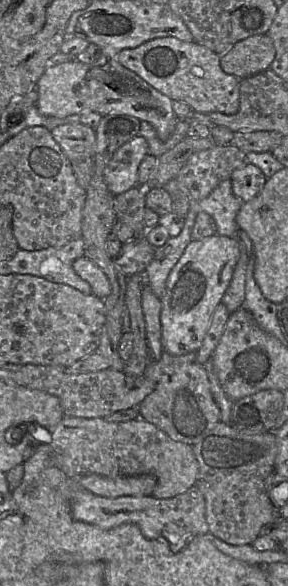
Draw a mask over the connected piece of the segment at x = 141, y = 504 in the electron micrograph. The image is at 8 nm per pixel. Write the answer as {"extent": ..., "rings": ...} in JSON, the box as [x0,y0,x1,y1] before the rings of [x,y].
{"extent":[70,485,209,551],"rings":[[[197,485],[192,486],[183,494],[168,499],[157,498],[154,495],[109,498],[76,487],[70,496],[70,508],[74,519],[102,529],[116,528],[122,524],[134,524],[140,528],[146,538],[166,540],[173,551],[181,550],[194,537],[209,533],[205,498]]]}

